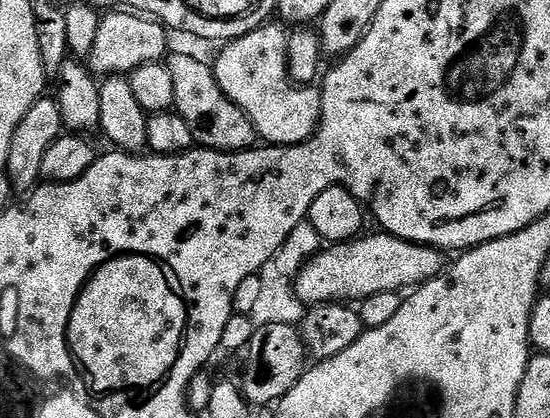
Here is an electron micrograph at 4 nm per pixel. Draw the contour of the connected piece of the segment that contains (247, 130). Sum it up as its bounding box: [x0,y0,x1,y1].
[165,52,257,153]

